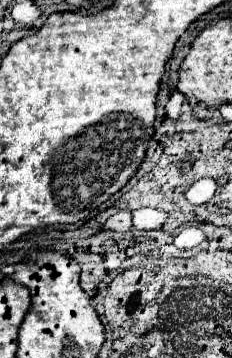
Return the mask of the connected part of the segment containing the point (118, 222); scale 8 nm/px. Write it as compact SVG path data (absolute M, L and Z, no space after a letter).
M118 211L116 215L112 215L108 221L106 221L106 225L104 225L106 229L110 229L110 231L130 231L132 229L132 213L130 211Z

